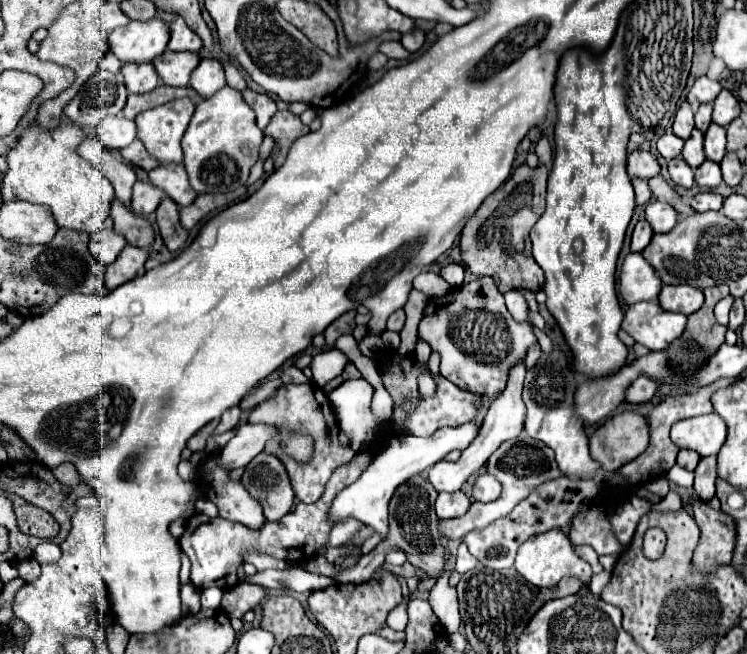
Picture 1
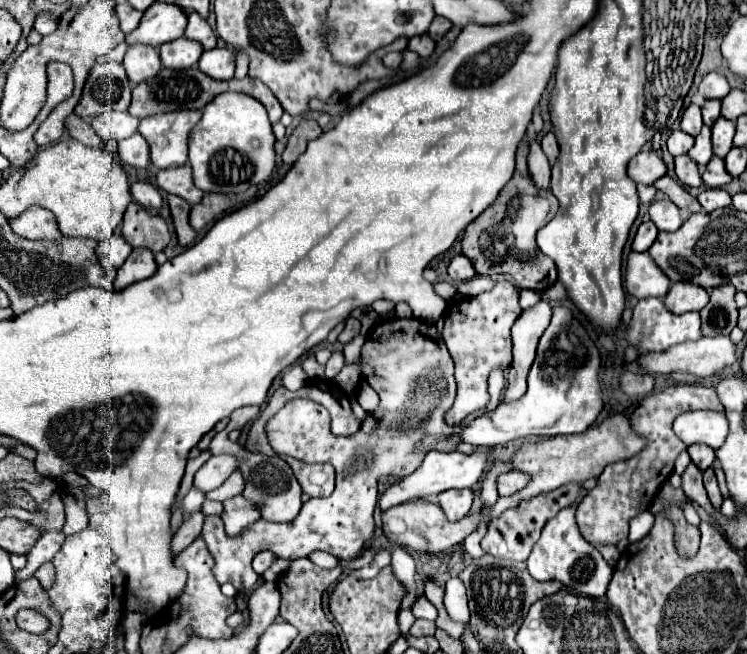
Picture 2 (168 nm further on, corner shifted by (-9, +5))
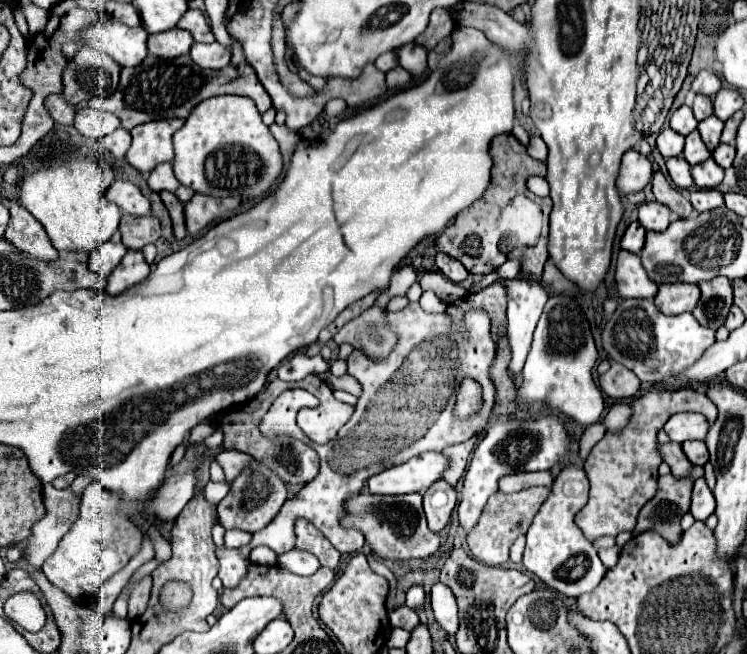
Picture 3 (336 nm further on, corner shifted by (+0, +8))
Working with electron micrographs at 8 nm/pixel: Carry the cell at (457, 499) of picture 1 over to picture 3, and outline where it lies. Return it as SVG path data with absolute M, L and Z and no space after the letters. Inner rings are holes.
M437 480L425 492L423 508L425 508L427 524L431 532L441 532L447 526L455 504L457 504L457 494L445 480Z

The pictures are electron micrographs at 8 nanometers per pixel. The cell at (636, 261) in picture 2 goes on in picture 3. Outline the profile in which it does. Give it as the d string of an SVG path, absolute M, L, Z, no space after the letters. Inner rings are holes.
M625 250L617 256L615 284L621 298L653 298L657 294L657 284L649 280L639 256Z

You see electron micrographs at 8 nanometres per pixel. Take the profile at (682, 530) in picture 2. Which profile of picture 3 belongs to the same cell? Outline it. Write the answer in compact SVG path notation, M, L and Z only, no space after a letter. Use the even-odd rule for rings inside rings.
M693 466L691 468L691 474L685 476L685 478L675 478L673 474L667 474L667 476L659 476L659 488L657 488L657 494L641 508L639 512L639 520L637 520L637 526L633 530L633 534L641 534L645 530L653 530L657 534L661 534L669 544L677 544L681 540L681 518L683 514L689 512L689 504L691 504L691 488L695 484L697 478L703 476L703 468L701 466Z

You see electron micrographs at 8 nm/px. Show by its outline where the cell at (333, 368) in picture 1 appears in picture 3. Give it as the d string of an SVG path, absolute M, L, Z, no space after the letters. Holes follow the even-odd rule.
M293 354L293 358L287 358L279 364L277 372L281 380L303 380L309 374L325 374L329 370L327 362L321 356L305 356L305 354Z

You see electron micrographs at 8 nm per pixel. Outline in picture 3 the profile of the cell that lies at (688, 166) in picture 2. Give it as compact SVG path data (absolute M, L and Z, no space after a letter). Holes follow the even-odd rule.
M675 156L667 160L667 170L671 180L675 182L675 186L687 190L693 186L693 178L691 178L691 166L683 156Z

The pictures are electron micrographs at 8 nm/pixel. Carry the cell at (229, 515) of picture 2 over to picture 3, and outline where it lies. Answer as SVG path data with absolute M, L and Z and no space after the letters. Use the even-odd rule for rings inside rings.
M225 532L225 546L227 548L241 548L251 542L249 532Z

